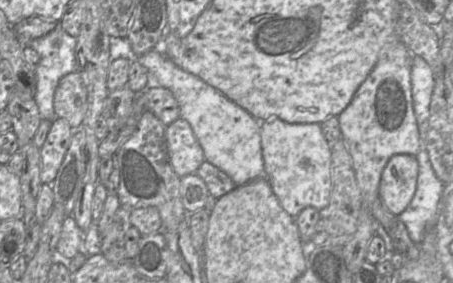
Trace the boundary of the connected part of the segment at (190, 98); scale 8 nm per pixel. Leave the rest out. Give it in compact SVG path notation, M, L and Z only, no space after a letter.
M109 36L110 62L118 58L138 61L150 72L152 82L169 89L180 108L180 118L191 126L200 143L205 161L225 172L237 186L256 178L265 178L265 167L261 146L261 121L205 83L199 77L181 69L169 59L161 48L136 55L127 37Z

